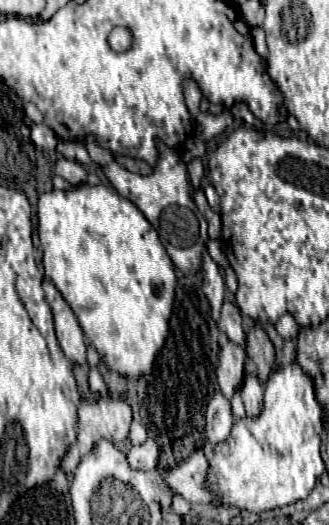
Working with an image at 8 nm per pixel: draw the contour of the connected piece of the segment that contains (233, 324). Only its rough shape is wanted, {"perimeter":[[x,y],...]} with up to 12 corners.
{"perimeter":[[224,302],[218,322],[232,342],[244,344],[242,316],[236,304]]}

